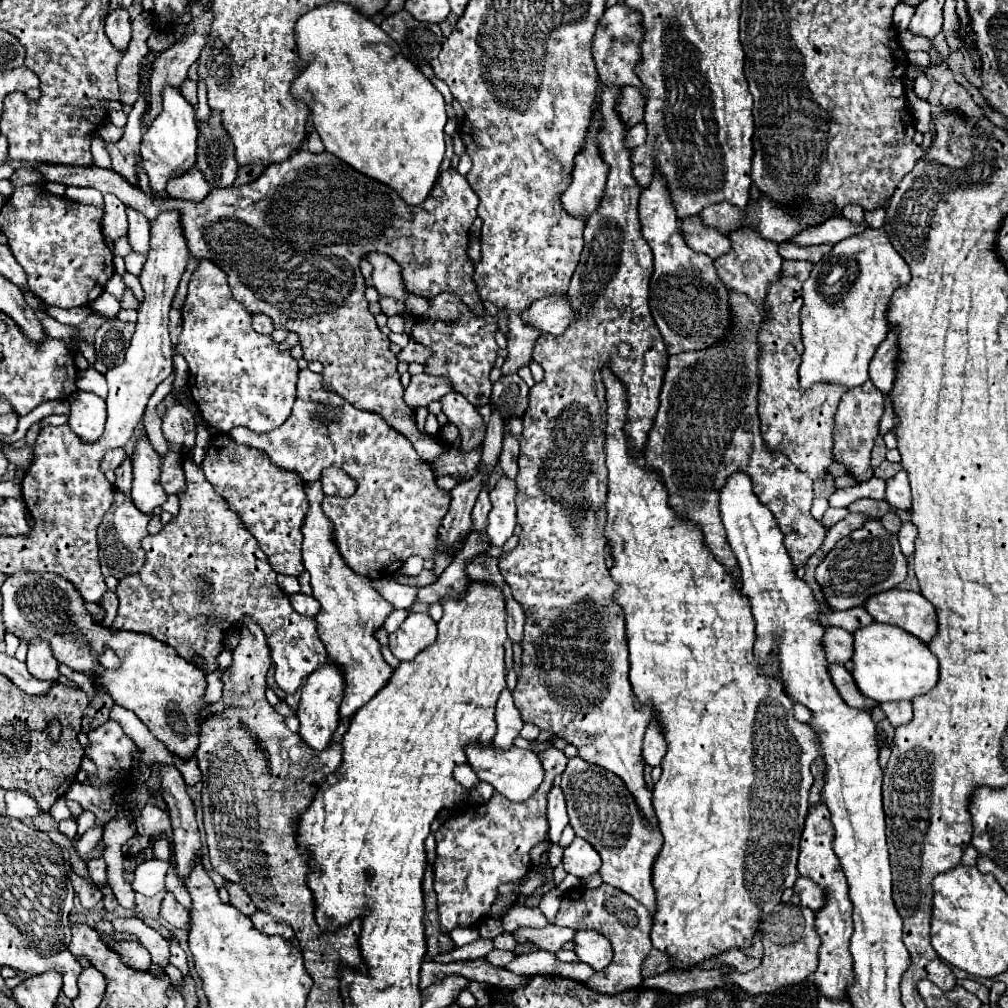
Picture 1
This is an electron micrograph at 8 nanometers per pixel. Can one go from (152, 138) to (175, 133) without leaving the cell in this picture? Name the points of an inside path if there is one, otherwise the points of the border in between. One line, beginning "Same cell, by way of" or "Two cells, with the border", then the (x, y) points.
Same cell, by way of (163, 134)

